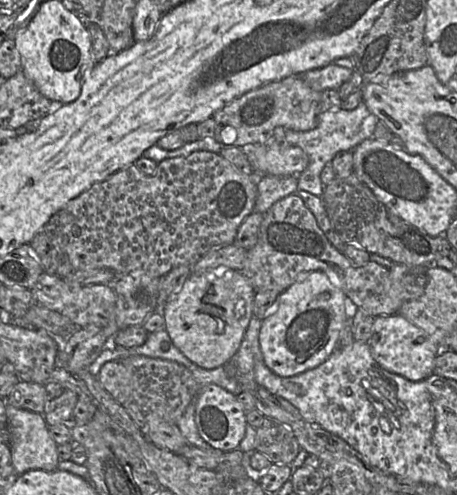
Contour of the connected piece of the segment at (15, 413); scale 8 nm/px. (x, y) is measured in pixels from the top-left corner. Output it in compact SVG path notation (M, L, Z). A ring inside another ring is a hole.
M7 404L6 415L10 433L12 464L18 475L30 470L54 471L60 462L57 447L51 437L49 427L42 414L17 409Z

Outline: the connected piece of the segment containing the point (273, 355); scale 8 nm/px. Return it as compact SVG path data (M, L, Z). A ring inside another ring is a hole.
M314 271L297 279L279 295L270 313L261 320L259 345L265 365L281 377L291 377L319 366L336 349L340 331L350 319L351 310L357 310L356 306L341 289L331 283L325 273Z

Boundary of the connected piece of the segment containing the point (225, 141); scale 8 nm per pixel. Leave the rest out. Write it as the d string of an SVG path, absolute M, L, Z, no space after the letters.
M292 75L246 92L212 116L216 123L214 139L223 146L242 147L265 143L277 126L305 132L314 129L323 112L322 92L313 90L301 77Z

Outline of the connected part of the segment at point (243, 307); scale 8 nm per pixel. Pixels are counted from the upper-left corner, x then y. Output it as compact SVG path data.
M230 268L192 273L165 303L164 329L173 344L193 363L215 369L232 361L253 317L255 290L246 276Z

